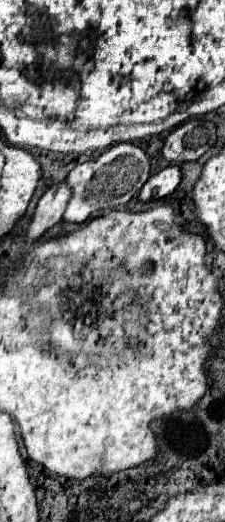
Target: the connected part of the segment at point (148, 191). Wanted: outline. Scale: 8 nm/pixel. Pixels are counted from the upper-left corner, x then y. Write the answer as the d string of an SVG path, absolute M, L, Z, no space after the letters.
M168 166L164 170L160 170L158 174L150 176L150 180L142 186L142 190L138 194L138 200L148 202L152 198L156 198L156 200L166 198L168 194L172 194L176 190L178 184L180 184L180 168Z

